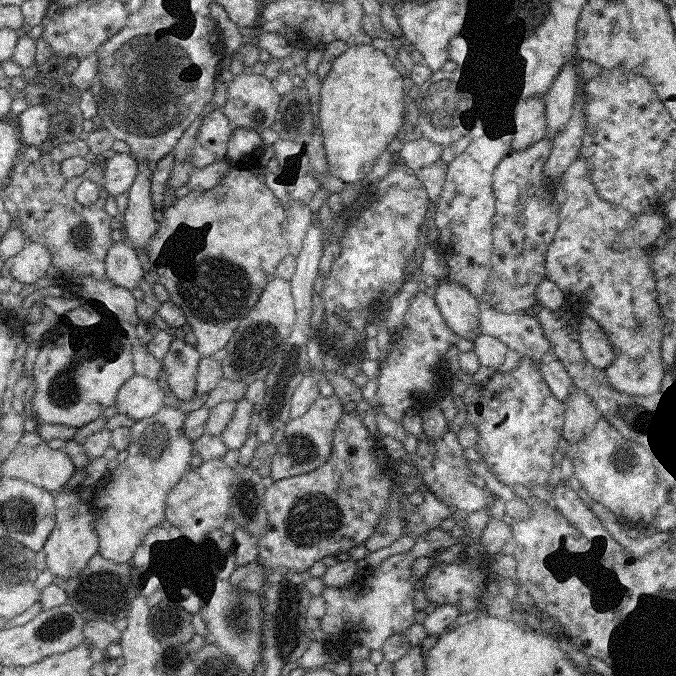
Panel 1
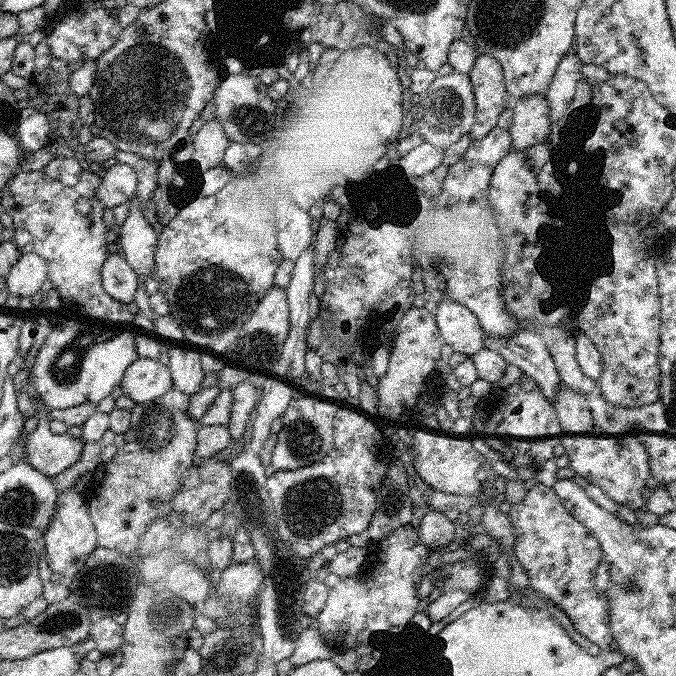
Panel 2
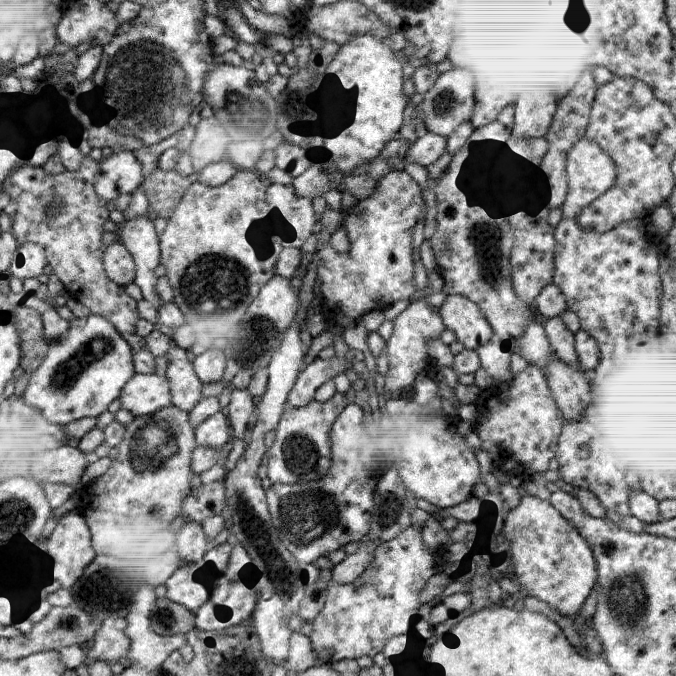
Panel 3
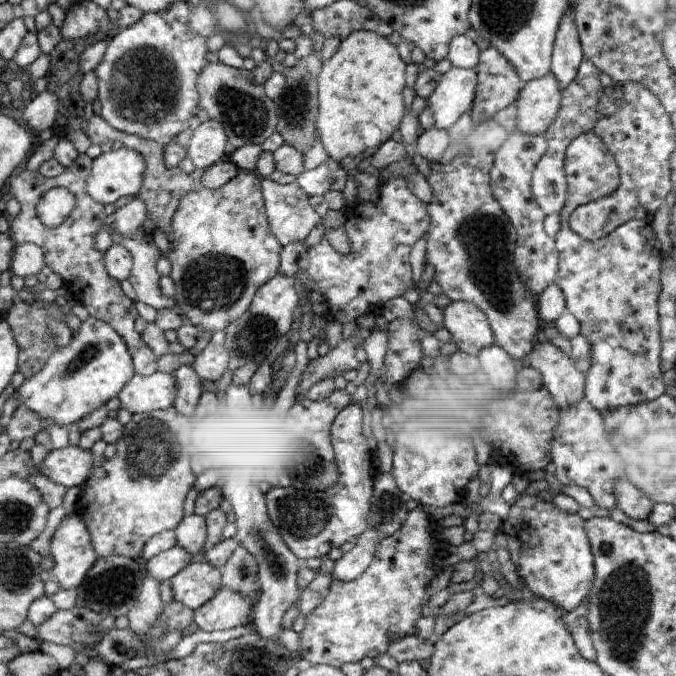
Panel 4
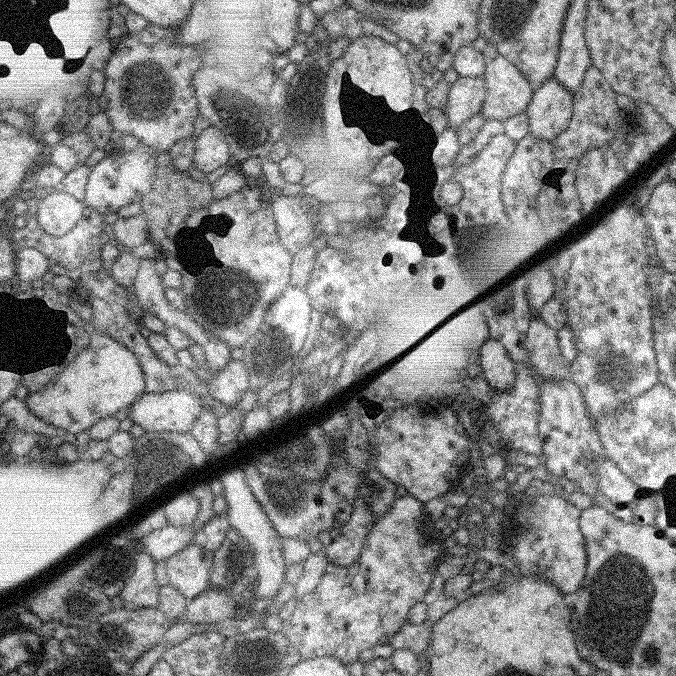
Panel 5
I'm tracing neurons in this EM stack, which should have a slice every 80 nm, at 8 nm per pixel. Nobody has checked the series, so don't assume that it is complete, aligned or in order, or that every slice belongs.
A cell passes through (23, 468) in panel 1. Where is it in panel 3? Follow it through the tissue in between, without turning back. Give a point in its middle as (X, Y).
(66, 465)

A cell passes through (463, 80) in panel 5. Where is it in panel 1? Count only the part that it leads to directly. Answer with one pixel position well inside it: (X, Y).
(448, 103)

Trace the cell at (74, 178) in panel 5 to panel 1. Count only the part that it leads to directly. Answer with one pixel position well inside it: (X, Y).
(79, 237)

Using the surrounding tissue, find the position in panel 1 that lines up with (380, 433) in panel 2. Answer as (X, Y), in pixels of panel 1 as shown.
(378, 446)

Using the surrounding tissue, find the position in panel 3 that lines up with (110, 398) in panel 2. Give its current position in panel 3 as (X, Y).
(107, 414)

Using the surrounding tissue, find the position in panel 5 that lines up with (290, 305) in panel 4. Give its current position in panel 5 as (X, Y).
(302, 322)

